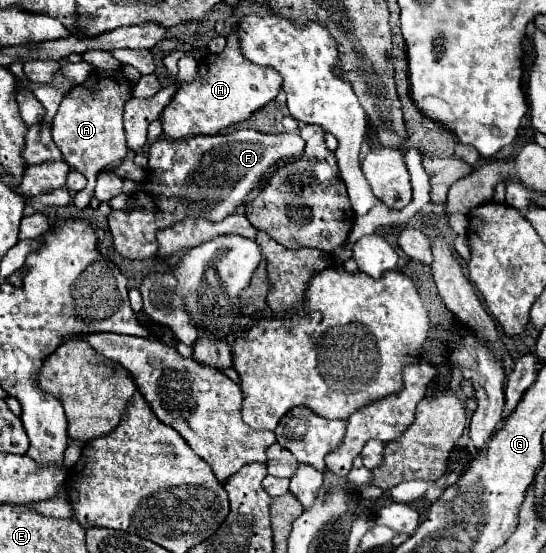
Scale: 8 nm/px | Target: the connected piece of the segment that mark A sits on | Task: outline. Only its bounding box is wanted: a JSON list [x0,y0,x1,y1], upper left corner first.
[52,66,132,209]

